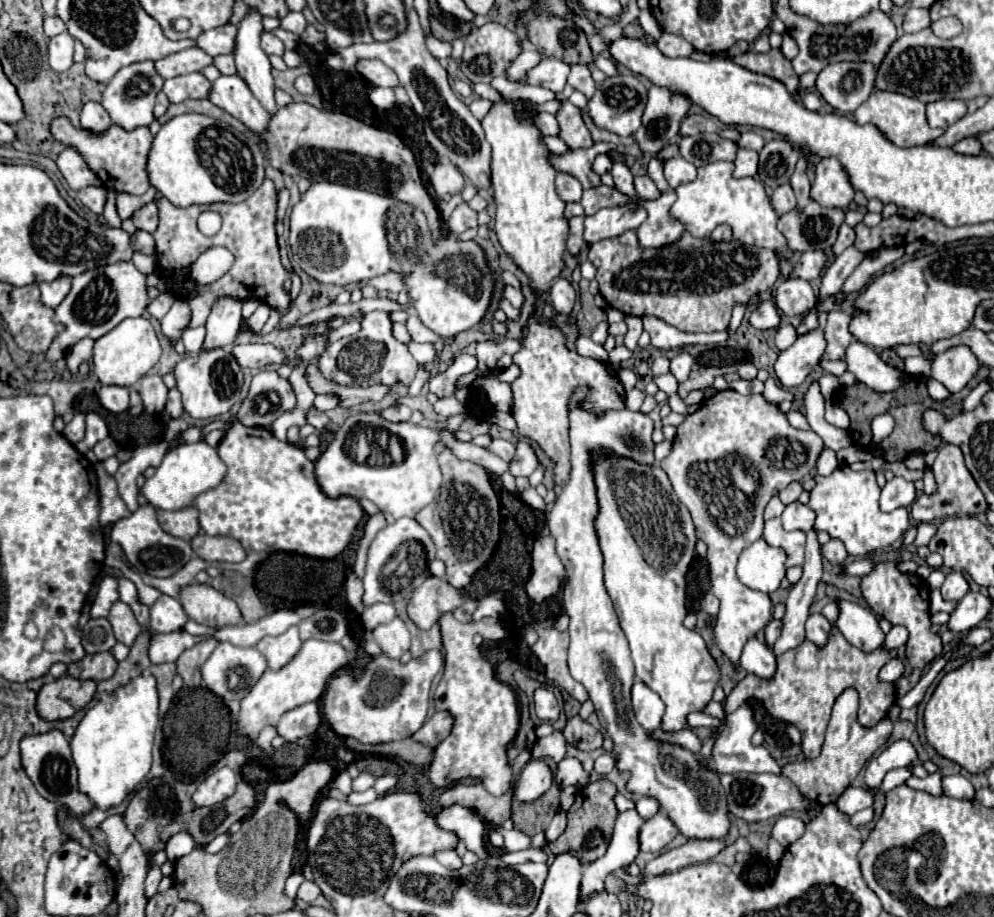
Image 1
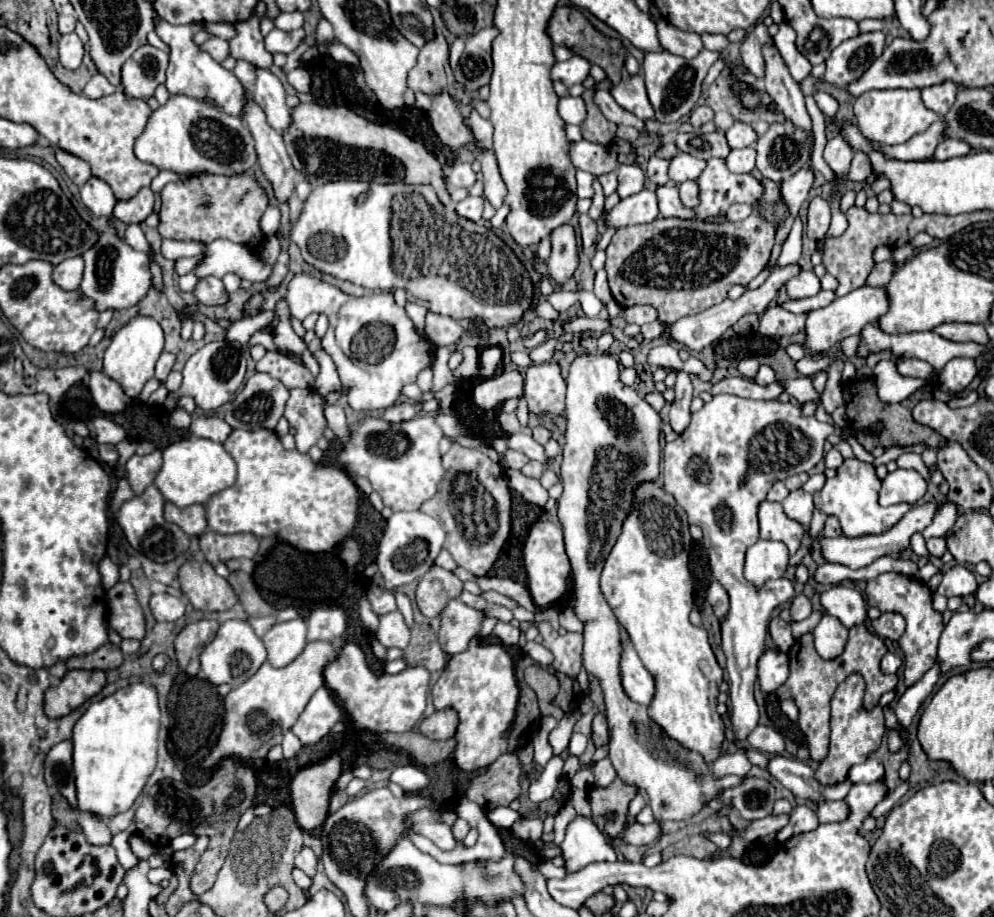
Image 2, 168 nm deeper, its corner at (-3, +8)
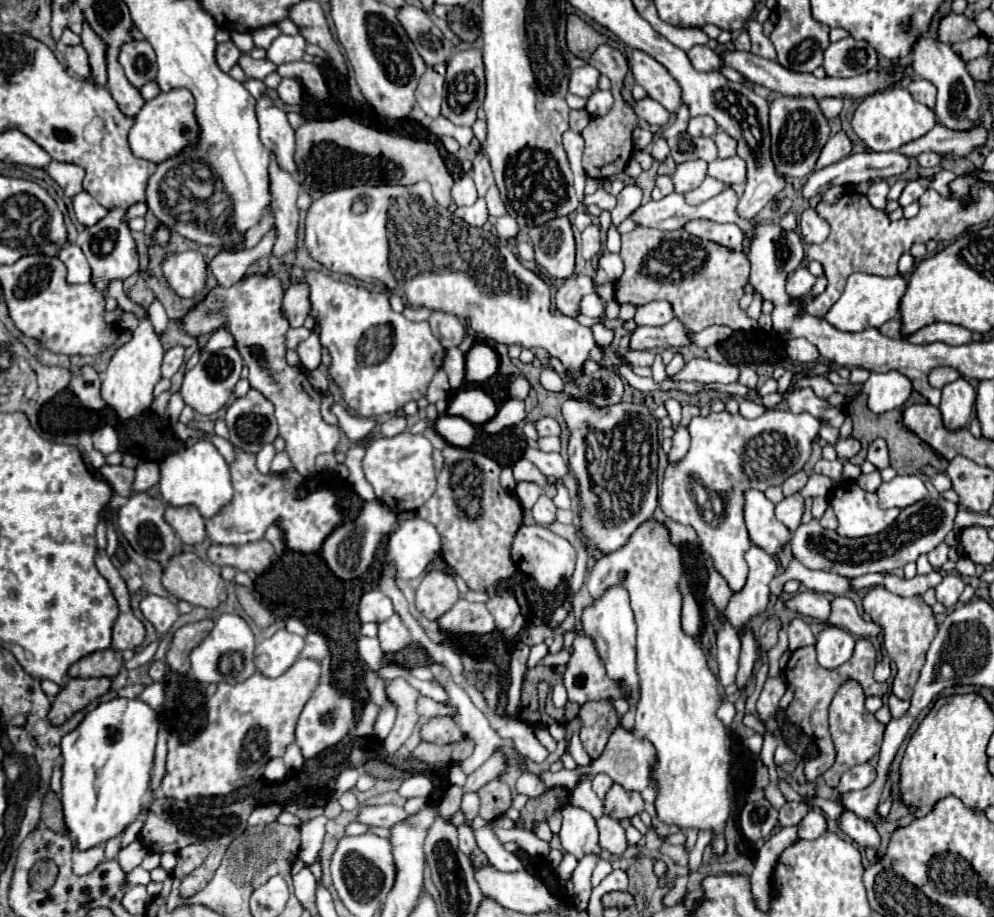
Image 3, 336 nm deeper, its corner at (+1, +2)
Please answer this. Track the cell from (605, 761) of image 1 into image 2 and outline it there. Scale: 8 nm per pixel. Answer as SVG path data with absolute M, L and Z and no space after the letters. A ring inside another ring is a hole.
M605 756L603 760L595 762L593 764L593 774L595 774L595 784L597 786L609 786L613 780L615 780L615 770L613 770L613 764L609 760L609 756Z

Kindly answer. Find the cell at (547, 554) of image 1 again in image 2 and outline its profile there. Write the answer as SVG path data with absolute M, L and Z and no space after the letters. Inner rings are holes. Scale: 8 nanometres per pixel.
M553 522L533 524L533 528L529 530L529 536L525 540L523 560L525 560L525 570L527 570L529 592L531 592L535 606L545 608L545 606L553 604L555 600L559 600L567 592L567 580L569 580L571 566L569 566L569 558L565 554L565 548L563 548L561 526L557 526Z

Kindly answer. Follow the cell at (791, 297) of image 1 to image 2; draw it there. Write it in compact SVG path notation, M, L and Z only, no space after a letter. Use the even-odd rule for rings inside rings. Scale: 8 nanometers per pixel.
M801 270L801 274L791 278L785 286L787 286L787 294L789 294L791 300L801 300L801 298L815 296L821 290L819 278L815 276L813 270Z

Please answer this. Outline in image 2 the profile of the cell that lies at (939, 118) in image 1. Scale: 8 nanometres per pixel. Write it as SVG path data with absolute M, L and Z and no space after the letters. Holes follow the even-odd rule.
M943 82L939 86L929 86L929 88L923 88L921 90L921 96L923 96L923 102L929 110L937 112L939 116L945 116L951 108L951 104L955 104L955 98L957 98L957 84L953 82Z

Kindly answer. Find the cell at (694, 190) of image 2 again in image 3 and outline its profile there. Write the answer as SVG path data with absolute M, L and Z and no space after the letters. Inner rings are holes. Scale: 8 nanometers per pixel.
M707 176L707 178L703 180L703 184L701 184L701 186L697 186L695 190L687 192L687 194L685 194L685 198L687 198L687 202L689 202L689 204L697 206L697 204L701 204L701 202L705 202L705 200L709 200L709 198L713 198L713 196L721 194L725 188L727 188L727 186L725 186L723 182L719 182L719 180L715 180L715 178L709 178L709 176Z

